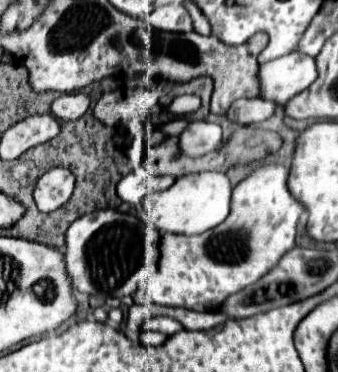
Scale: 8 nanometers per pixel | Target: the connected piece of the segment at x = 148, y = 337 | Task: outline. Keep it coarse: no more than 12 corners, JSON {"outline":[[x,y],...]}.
{"outline":[[143,331],[143,345],[163,345],[165,333]]}

